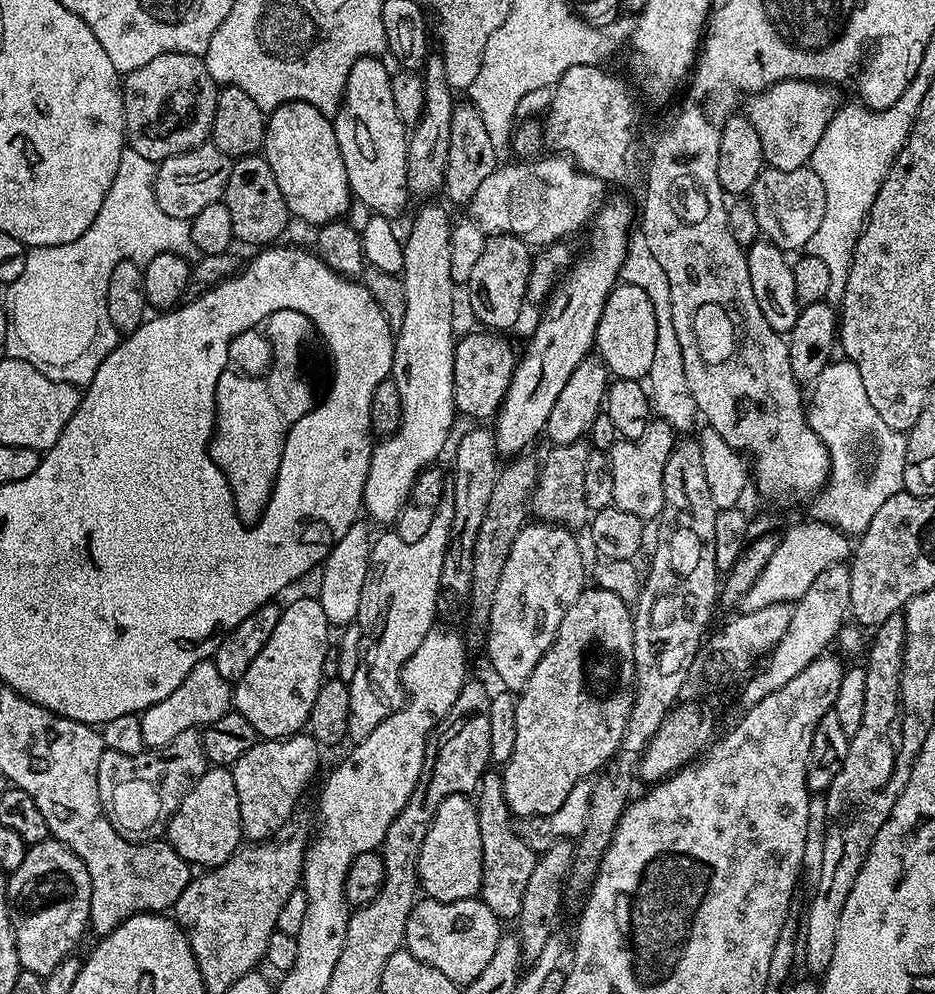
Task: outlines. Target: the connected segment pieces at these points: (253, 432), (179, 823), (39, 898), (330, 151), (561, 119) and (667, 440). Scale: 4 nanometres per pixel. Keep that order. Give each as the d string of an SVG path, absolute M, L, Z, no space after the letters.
M225 370L216 387L216 423L212 425L212 439L208 442L208 457L215 462L232 491L236 513L246 526L257 524L276 486L276 475L286 455L286 423L278 412L265 381L239 370Z
M224 766L209 767L207 772L198 778L198 782L182 798L178 810L168 819L166 829L166 842L182 859L187 860L189 865L201 864L201 869L216 868L222 862L226 862L242 844L240 830L240 811L238 810L238 789L234 786L234 778L231 771Z
M49 838L29 847L22 866L18 866L18 870L8 876L8 913L23 971L48 976L54 966L58 966L58 962L77 951L76 943L83 938L84 931L87 933L90 928L91 893L90 874L86 874L82 858L78 858L78 854L74 854L62 842Z
M290 101L267 113L262 155L270 170L274 170L278 190L282 190L282 198L286 198L286 206L295 219L297 216L311 226L319 226L349 215L348 207L354 204L354 197L348 185L346 162L342 162L342 150L338 150L336 125L314 106L305 101Z
M591 64L590 66L570 66L570 70L566 70L566 74L562 74L562 78L551 89L552 101L548 104L548 117L542 120L542 140L545 145L548 144L553 153L563 154L568 157L569 160L575 162L577 168L581 172L596 176L600 180L608 182L611 181L611 176L616 176L624 168L624 163L628 160L628 155L632 152L632 143L636 140L636 104L632 101L632 96L628 93L628 88L619 80L616 76L611 76L608 72L603 72L603 67L600 64Z
M656 418L649 423L646 434L637 440L617 439L616 444L606 453L610 462L610 474L614 474L615 507L629 514L640 516L645 522L659 517L664 505L664 483L662 474L666 470L666 458L670 458L674 443L674 433L665 420Z

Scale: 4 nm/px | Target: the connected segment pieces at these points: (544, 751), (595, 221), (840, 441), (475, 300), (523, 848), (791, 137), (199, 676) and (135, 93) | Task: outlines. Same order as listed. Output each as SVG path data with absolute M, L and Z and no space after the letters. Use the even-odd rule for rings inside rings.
M597 586L585 587L566 610L550 650L534 666L534 674L530 674L516 701L518 735L514 738L514 754L502 765L502 800L508 803L507 811L513 817L554 814L580 780L599 773L615 756L626 730L636 683L632 613L627 599Z
M609 195L601 204L600 209L590 221L592 233L588 236L588 249L576 256L574 263L561 275L557 285L552 289L546 303L543 305L544 317L540 325L532 332L528 345L516 361L516 368L512 372L512 381L500 403L500 411L494 417L494 435L496 450L501 457L515 458L536 440L536 435L541 435L546 426L546 418L550 418L550 409L558 398L559 392L566 386L570 374L574 374L574 366L582 362L585 356L593 351L598 322L602 318L602 306L608 295L618 283L618 273L622 262L626 258L628 237L634 228L634 204L624 196Z
M846 358L836 361L831 361L824 367L812 385L812 398L809 397L806 415L809 426L826 446L831 458L830 476L834 494L826 498L826 511L820 514L821 521L847 536L859 536L887 498L903 491L908 440L905 433L891 432L886 428L867 397L858 366ZM868 436L874 438L876 467L872 470L870 482L862 482L857 450Z
M488 236L482 246L482 255L470 274L467 290L470 306L474 306L477 321L488 330L508 330L520 320L520 311L528 300L528 275L534 256L529 245L516 236Z
M485 811L480 817L482 886L479 899L483 900L486 906L490 906L490 910L501 922L508 922L508 920L515 921L520 915L522 897L526 894L526 886L530 882L530 874L536 865L538 853L530 850L530 846L526 846L517 825L507 815L504 816Z
M783 80L770 86L764 92L757 92L746 109L746 115L754 130L758 132L758 139L762 142L764 162L767 167L782 171L798 170L811 161L814 146L818 146L818 138L826 134L826 126L832 120L834 105L832 105L831 87L810 80Z
M204 660L198 666L194 666L190 674L186 674L186 680L182 682L182 686L178 686L178 690L174 690L174 694L162 698L162 702L139 713L144 748L161 748L174 742L174 738L178 738L182 730L200 730L210 722L218 722L218 718L225 716L233 704L233 685L226 678L222 678L222 674L218 674L215 662Z
M164 52L125 75L122 82L127 147L155 164L197 148L211 135L218 85L199 56Z

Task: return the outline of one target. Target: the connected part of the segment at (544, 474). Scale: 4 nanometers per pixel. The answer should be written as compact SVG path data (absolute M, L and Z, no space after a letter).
M584 440L570 442L569 444L557 444L549 447L549 452L545 454L544 460L539 461L540 476L536 480L536 487L532 489L530 497L530 512L537 521L546 524L558 524L562 528L577 530L589 523L590 513L586 506L586 489L582 486L582 478L586 478L586 458L590 448Z

